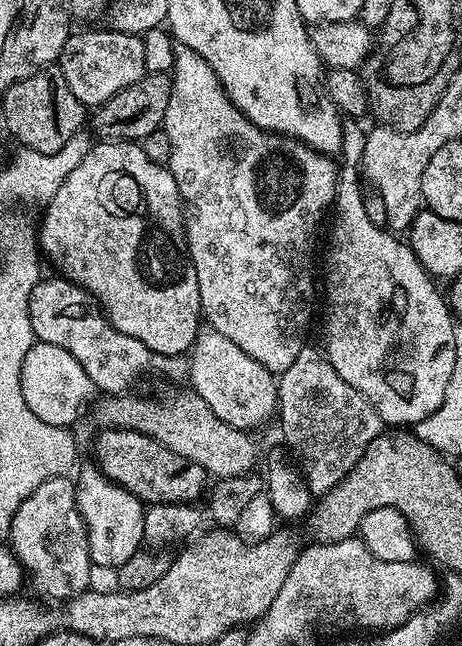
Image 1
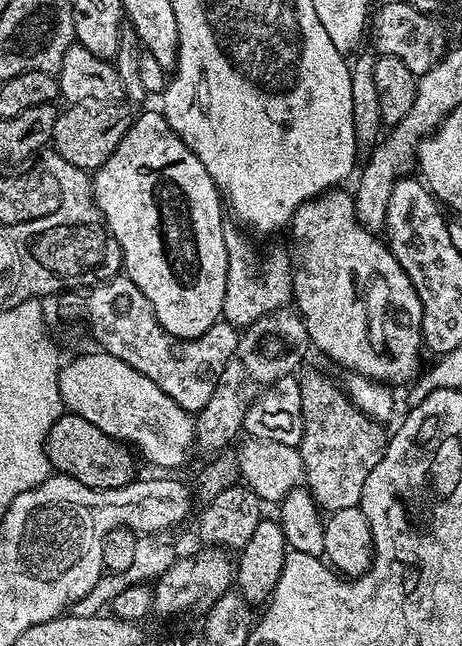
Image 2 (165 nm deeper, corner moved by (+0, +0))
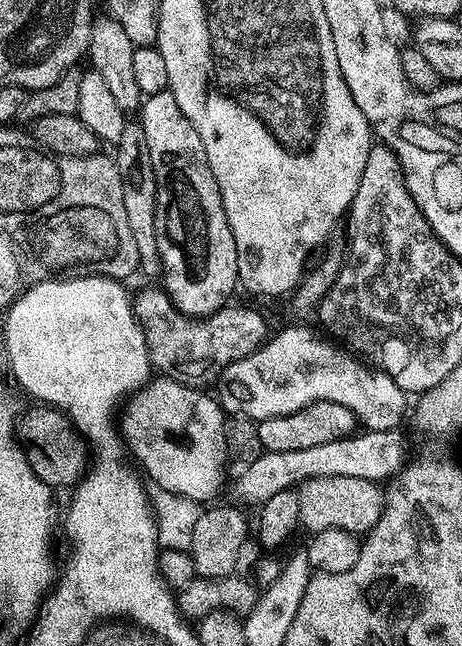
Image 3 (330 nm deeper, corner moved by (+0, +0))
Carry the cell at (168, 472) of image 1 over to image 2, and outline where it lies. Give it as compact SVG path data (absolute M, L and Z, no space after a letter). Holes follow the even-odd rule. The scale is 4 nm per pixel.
M65 414L50 426L44 443L48 461L61 476L72 476L91 488L117 488L137 479L133 449L127 443L108 437L86 418Z

